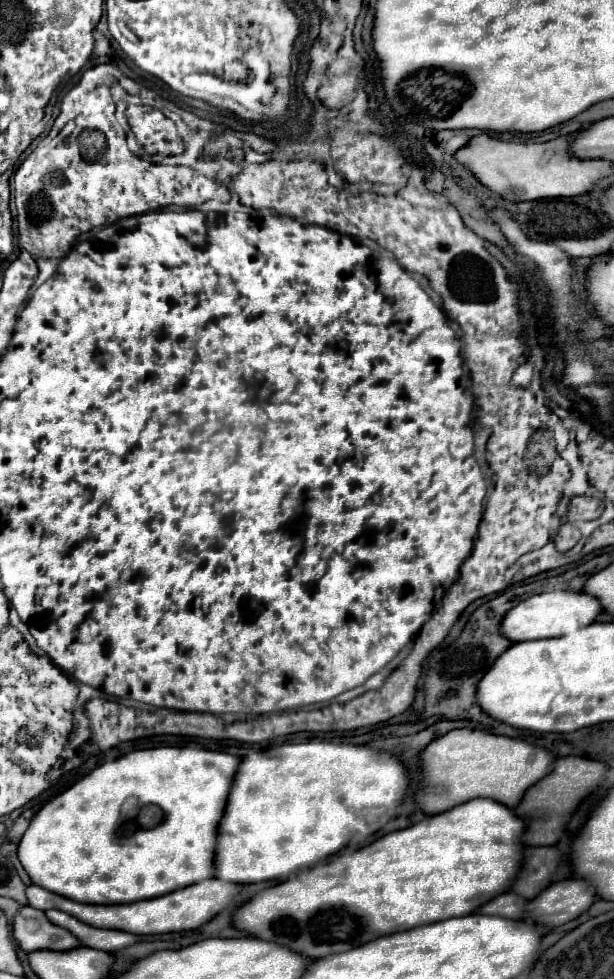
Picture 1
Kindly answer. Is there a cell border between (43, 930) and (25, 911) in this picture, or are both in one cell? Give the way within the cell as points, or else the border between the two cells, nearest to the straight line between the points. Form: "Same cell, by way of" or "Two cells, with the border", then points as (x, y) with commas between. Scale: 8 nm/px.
Same cell, by way of (40, 919)

